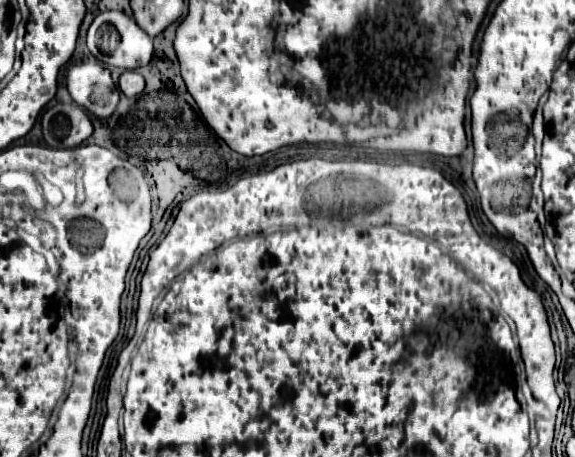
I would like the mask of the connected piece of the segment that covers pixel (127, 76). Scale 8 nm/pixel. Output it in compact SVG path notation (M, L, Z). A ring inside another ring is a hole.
M125 71L125 73L119 77L119 87L121 87L121 91L123 91L127 97L137 97L137 95L143 91L145 81L143 81L143 77L141 77L139 73L135 73L135 71Z

